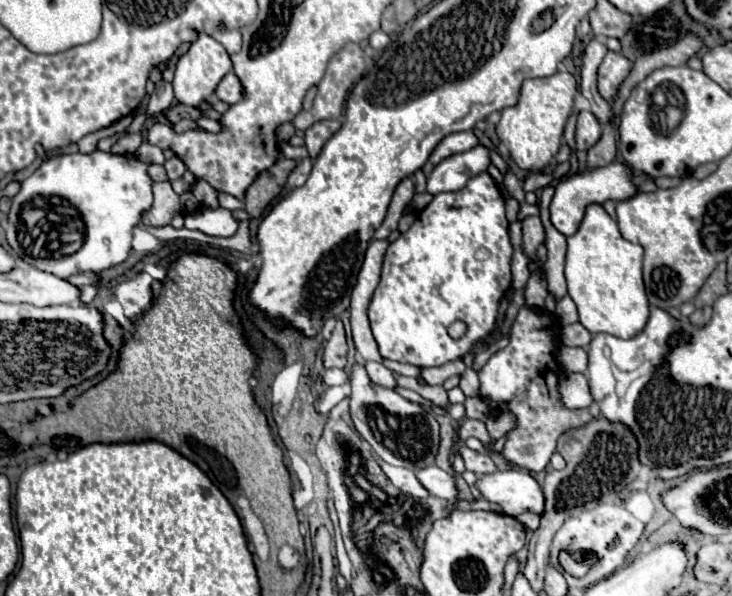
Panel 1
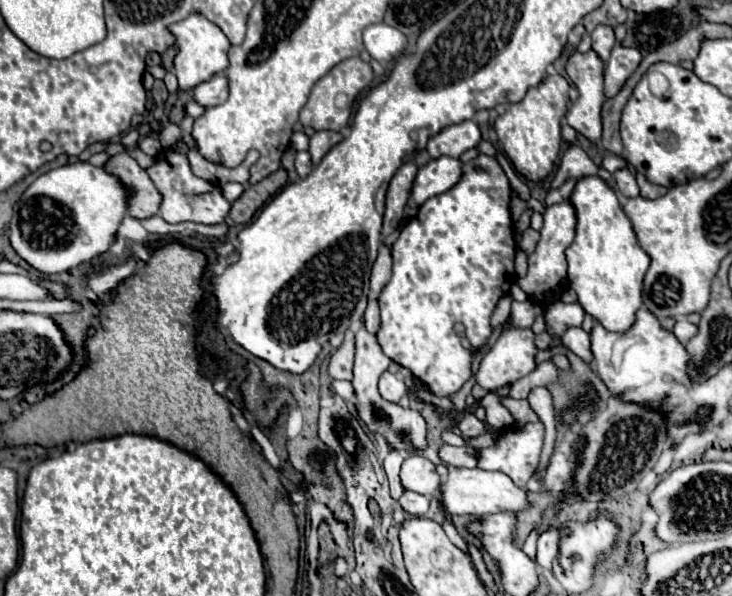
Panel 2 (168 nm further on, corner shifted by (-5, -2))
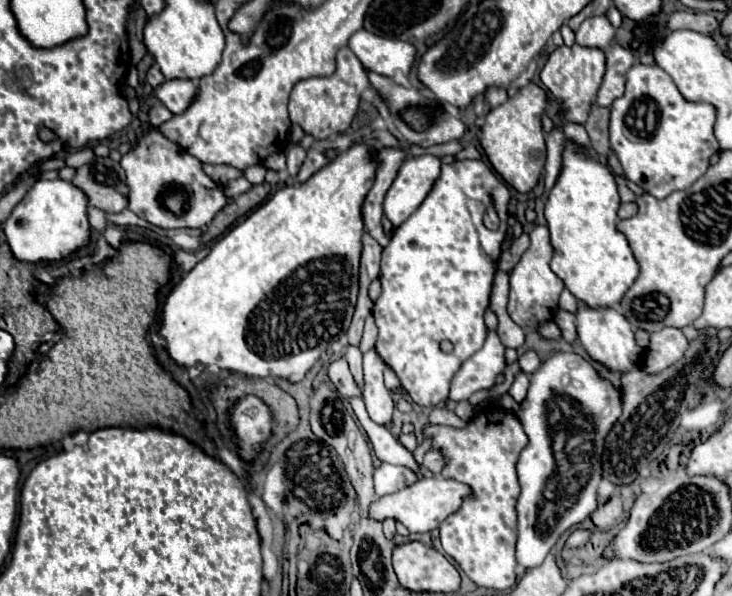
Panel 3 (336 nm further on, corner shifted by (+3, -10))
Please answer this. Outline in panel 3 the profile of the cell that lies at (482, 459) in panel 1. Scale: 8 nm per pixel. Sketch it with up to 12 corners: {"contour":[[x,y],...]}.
{"contour":[[427,451],[423,467],[433,475],[441,475],[445,459],[441,451]]}

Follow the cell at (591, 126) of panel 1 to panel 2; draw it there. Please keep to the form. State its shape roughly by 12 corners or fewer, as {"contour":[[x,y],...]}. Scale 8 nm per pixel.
{"contour":[[589,49],[565,65],[579,91],[565,121],[589,141],[601,139],[605,63]]}

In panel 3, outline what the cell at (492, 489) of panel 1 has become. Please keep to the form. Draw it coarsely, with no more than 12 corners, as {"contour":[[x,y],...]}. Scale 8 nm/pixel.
{"contour":[[421,477],[377,499],[369,515],[433,531],[469,495],[465,483]]}

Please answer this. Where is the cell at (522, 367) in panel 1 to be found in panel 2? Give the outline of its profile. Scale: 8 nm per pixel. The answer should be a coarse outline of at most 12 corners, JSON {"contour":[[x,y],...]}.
{"contour":[[503,329],[475,381],[495,391],[535,369],[531,329]]}

